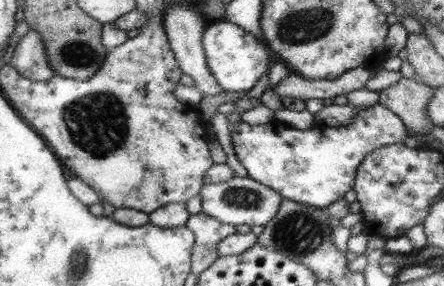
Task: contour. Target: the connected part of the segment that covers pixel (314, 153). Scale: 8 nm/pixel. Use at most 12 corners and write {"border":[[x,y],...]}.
{"border":[[377,103],[349,123],[229,131],[247,177],[326,209],[367,153],[403,143]]}

